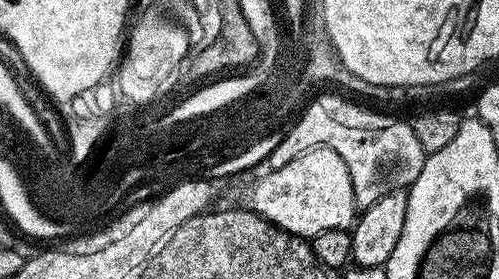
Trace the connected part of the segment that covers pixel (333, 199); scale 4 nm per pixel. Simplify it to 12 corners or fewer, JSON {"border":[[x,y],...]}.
{"border":[[336,150],[270,168],[249,211],[303,238],[353,229],[360,209]]}

